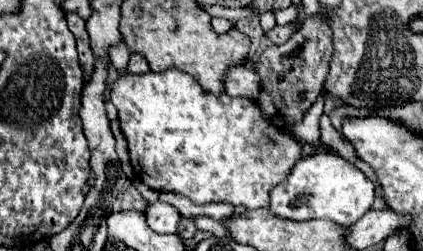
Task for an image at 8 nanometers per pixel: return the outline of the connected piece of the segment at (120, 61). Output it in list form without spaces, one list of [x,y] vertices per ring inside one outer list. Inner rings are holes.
[[[121,40],[119,44],[111,46],[109,50],[111,50],[111,52],[109,52],[109,56],[111,56],[111,62],[113,62],[115,70],[117,70],[119,74],[127,74],[127,70],[125,70],[127,60],[129,60],[129,48],[127,48],[127,44]]]

